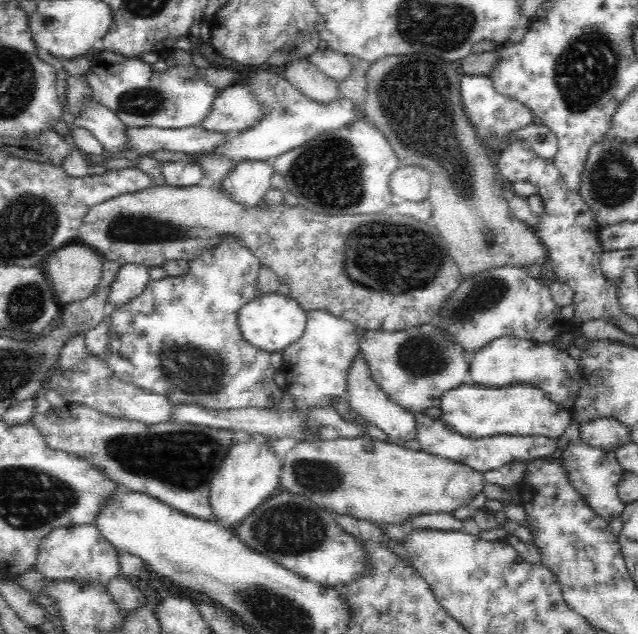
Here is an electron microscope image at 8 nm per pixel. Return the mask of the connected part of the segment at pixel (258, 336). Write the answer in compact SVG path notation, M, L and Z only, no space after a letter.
M263 294L249 301L239 309L237 324L242 338L254 348L268 353L284 351L293 345L305 331L307 322L306 310L289 295Z

